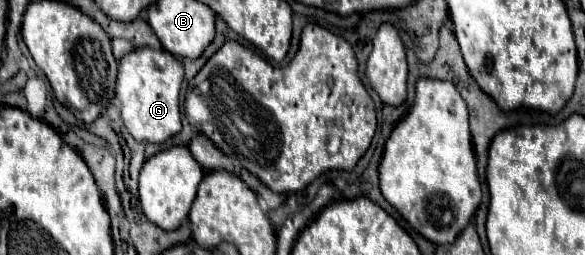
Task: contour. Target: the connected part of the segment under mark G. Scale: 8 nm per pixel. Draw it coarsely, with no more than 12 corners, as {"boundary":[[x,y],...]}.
{"boundary":[[165,51],[119,61],[115,97],[133,139],[181,131],[183,67]]}

